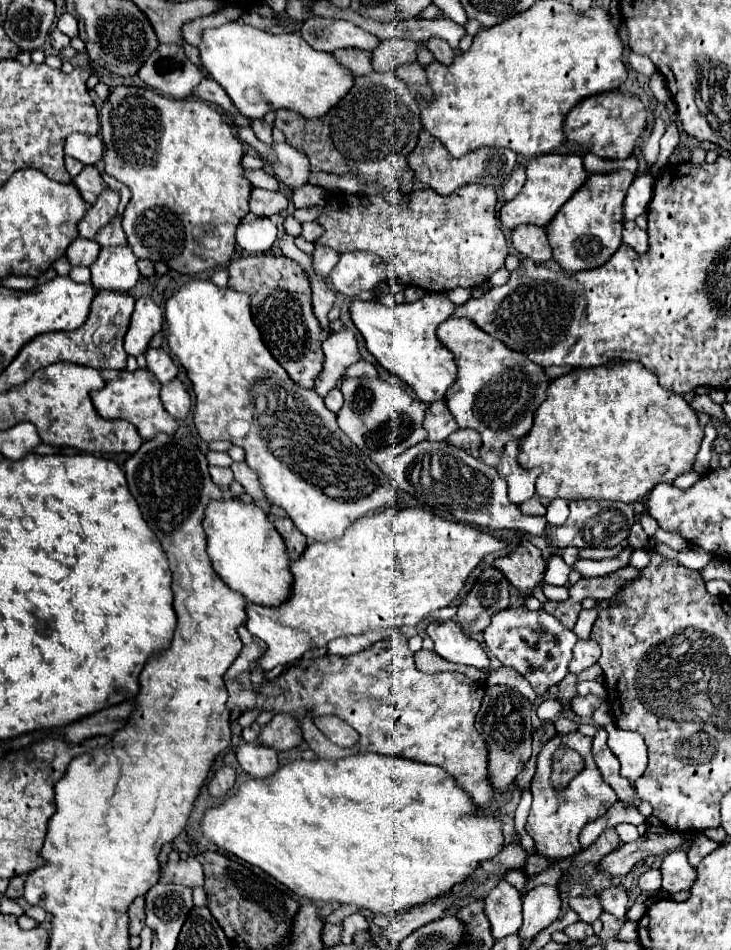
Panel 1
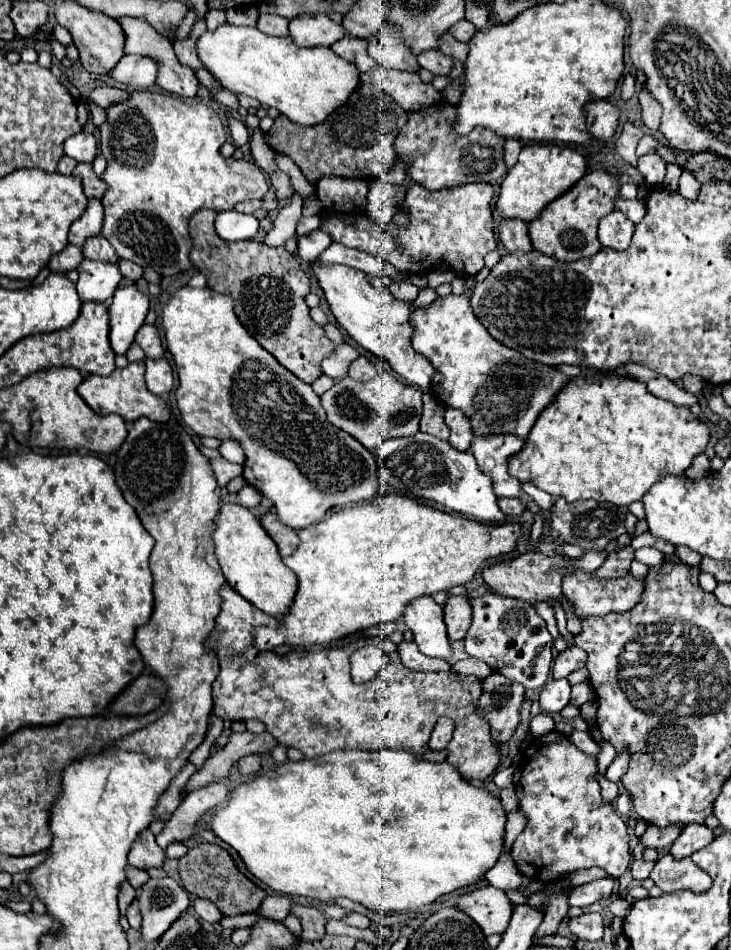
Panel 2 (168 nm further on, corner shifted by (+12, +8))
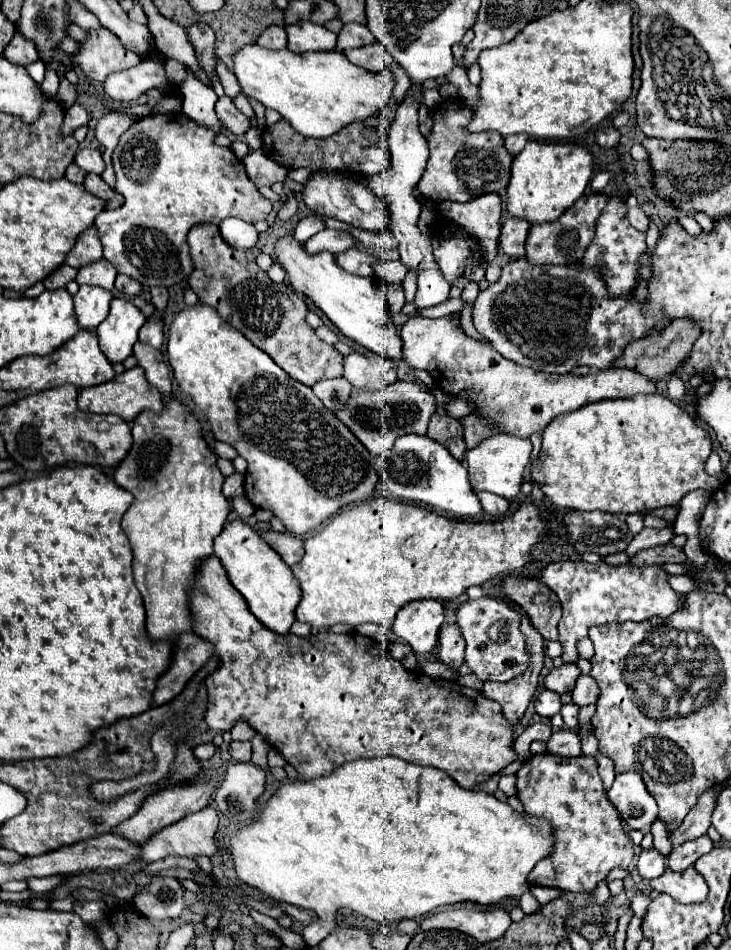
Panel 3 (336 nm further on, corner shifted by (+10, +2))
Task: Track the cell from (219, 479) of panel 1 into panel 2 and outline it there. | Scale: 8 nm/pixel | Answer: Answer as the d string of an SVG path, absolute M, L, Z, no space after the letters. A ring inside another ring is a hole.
M224 457L212 459L212 461L210 461L210 465L212 465L214 477L216 477L216 481L218 481L218 485L220 485L220 487L224 487L230 479L234 479L234 477L242 475L242 465L230 463L230 461L226 461Z

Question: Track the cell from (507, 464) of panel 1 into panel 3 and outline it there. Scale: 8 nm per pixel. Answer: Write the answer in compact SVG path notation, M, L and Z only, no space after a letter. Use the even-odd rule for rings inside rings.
M498 433L492 439L486 439L478 447L470 449L466 453L466 463L474 491L488 491L504 499L516 497L520 493L524 467L530 463L530 453L532 453L532 443L528 439L508 433Z

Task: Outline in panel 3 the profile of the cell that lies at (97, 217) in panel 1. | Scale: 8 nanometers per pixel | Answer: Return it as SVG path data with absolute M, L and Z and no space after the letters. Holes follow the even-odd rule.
M92 225L90 229L86 229L78 237L74 249L66 257L66 263L70 267L78 269L78 267L84 267L88 263L96 263L100 259L102 259L102 247L100 247L100 241L96 239L96 231L94 231L94 225Z

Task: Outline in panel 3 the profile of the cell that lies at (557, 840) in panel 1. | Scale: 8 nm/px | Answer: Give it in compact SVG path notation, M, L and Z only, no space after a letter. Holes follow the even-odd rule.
M534 755L522 763L516 777L518 799L522 801L524 811L548 819L556 829L554 853L530 871L532 885L556 887L574 893L594 891L612 869L626 869L630 865L634 857L632 841L624 835L620 817L606 799L594 757Z

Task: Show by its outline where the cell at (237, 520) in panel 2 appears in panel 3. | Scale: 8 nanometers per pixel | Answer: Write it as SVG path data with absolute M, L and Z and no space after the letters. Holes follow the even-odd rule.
M236 519L226 523L222 533L214 539L214 555L222 559L230 583L244 595L252 615L270 631L278 635L288 635L294 623L296 601L300 601L300 587L296 587L296 577L290 567L262 541L262 537L250 529L244 521Z

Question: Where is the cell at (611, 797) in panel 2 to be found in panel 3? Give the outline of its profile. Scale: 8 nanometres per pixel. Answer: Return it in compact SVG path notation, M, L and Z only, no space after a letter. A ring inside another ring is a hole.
M596 753L596 761L598 761L598 773L600 773L602 781L604 781L604 789L608 789L608 785L612 785L612 779L616 775L614 773L614 763L602 753Z

